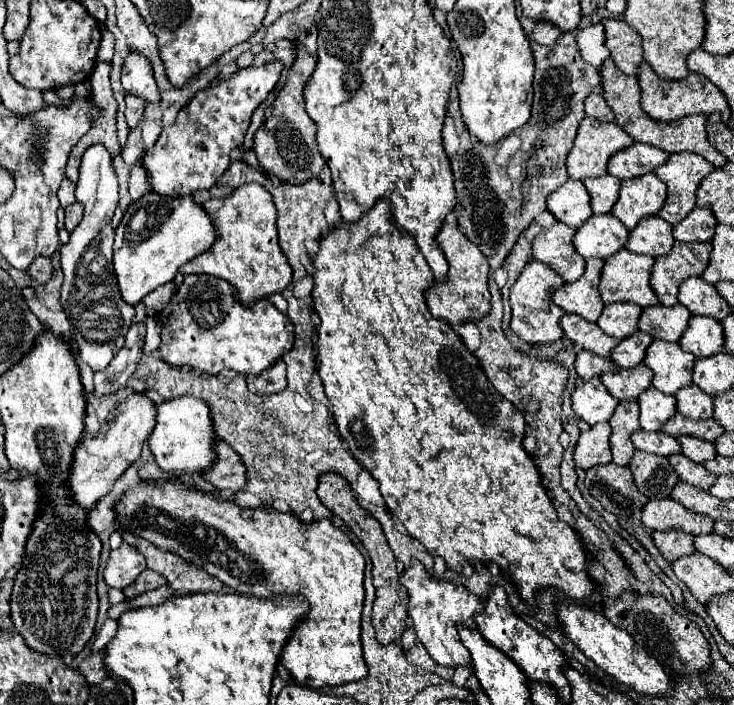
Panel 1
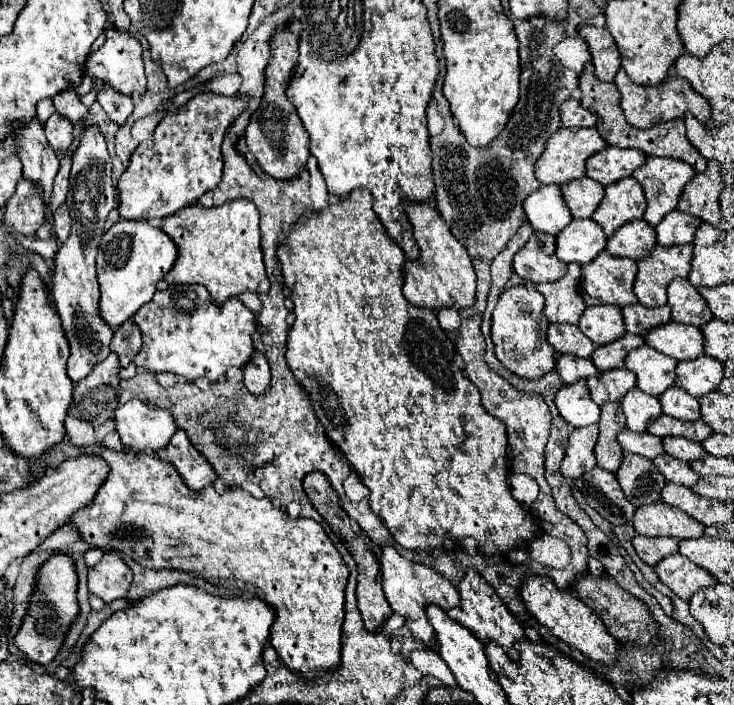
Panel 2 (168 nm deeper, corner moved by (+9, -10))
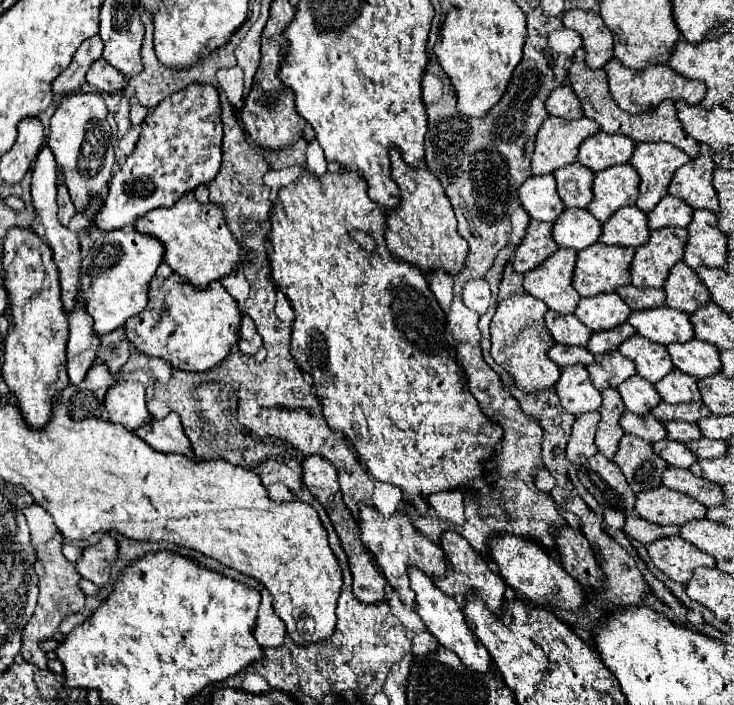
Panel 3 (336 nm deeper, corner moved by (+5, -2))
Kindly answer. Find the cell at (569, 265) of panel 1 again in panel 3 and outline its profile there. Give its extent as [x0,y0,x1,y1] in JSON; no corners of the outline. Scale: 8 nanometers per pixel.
[513,220,557,274]

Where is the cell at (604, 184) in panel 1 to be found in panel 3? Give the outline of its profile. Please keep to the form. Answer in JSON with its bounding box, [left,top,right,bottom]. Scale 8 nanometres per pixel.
[553,162,593,208]

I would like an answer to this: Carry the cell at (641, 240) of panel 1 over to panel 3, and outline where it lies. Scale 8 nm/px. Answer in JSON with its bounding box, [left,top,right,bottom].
[599,206,649,248]

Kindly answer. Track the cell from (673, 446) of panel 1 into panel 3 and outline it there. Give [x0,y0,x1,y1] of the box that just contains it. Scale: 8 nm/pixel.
[619,412,667,442]

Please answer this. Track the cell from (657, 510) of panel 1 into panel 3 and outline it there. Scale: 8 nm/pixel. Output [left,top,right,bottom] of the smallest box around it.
[635,486,707,526]

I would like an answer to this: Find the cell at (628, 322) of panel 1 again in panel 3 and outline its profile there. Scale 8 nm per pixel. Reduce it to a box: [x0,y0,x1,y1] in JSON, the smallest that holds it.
[575,292,631,332]

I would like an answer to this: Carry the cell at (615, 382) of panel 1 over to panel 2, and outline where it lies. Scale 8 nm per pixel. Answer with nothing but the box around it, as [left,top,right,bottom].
[587,366,635,404]

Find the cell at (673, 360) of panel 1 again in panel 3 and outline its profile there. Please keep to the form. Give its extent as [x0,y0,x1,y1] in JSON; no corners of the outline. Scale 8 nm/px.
[619,334,675,384]

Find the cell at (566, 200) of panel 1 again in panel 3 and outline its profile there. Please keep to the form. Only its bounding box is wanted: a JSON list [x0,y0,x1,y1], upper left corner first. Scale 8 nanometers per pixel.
[519,174,565,224]

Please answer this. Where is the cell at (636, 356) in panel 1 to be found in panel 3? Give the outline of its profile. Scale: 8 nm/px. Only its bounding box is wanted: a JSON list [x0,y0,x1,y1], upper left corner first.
[587,322,635,356]

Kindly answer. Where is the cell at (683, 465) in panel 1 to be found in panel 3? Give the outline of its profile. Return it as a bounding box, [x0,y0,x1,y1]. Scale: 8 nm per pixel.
[653,440,697,468]

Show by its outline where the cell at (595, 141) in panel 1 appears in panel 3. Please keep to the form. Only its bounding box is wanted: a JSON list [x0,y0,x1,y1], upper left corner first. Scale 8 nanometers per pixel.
[531,116,599,174]

